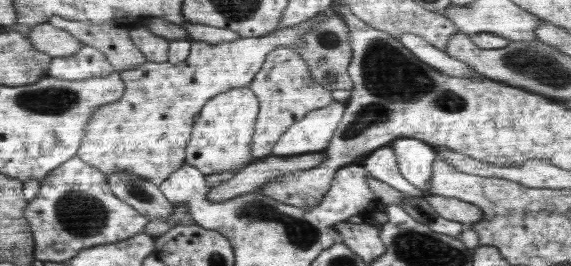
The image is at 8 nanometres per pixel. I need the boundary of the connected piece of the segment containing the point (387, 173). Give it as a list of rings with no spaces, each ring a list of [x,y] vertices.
[[[391,145],[379,147],[373,151],[363,163],[367,175],[379,179],[391,187],[397,188],[397,191],[406,194],[415,194],[416,188],[401,175],[395,152]]]

